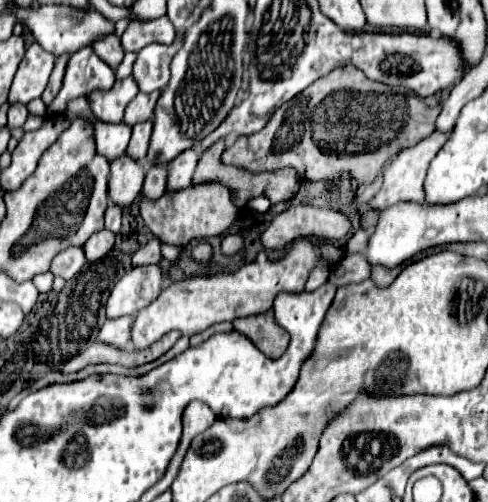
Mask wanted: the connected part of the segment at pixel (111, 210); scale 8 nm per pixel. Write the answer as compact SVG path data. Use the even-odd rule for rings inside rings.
M110 203L108 209L106 209L106 225L104 227L112 233L118 233L120 231L120 221L122 221L122 209L118 205Z

